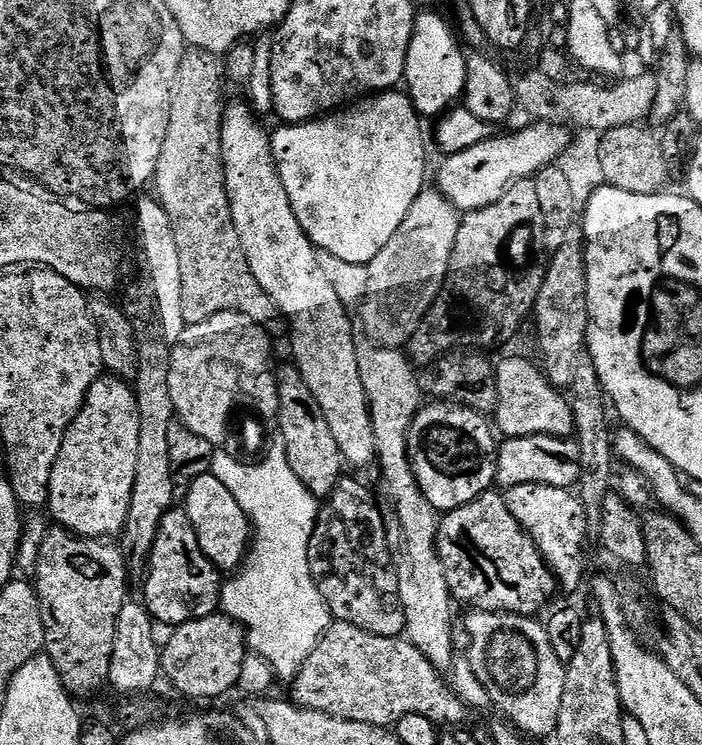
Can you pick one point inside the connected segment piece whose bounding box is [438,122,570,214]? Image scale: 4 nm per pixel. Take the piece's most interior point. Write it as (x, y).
(476, 178)

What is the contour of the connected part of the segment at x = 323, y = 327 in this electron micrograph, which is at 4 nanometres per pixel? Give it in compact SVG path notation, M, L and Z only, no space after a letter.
M247 102L229 103L225 107L222 122L222 162L232 221L238 230L242 250L246 250L246 262L250 262L254 278L258 278L258 286L262 286L262 290L266 290L266 294L274 298L281 317L288 321L290 341L292 340L291 359L302 374L306 386L310 386L310 394L314 394L318 406L322 406L322 414L326 414L326 422L330 422L330 430L334 434L334 442L338 442L338 450L342 450L345 461L351 467L352 464L356 468L364 468L367 464L375 465L378 457L374 426L370 418L366 390L362 390L362 374L358 374L357 333L352 332L349 309L338 298L334 286L330 286L326 270L318 266L316 245L310 242L298 218L294 218L290 198L286 198L286 186L282 186L282 178L274 162L272 137L269 129L264 129L260 124L263 124L261 117L252 111L251 104Z

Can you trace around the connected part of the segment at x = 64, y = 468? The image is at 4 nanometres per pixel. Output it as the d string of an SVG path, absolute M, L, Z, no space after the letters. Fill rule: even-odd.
M102 374L90 386L82 410L66 430L50 476L47 511L52 511L59 527L78 536L89 536L91 540L119 537L130 514L134 474L138 474L136 394L129 381Z

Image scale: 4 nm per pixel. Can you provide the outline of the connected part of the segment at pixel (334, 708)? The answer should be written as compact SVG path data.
M339 622L329 624L290 688L290 699L299 708L386 729L406 714L422 714L445 726L462 723L470 713L451 683L406 638L370 634Z

